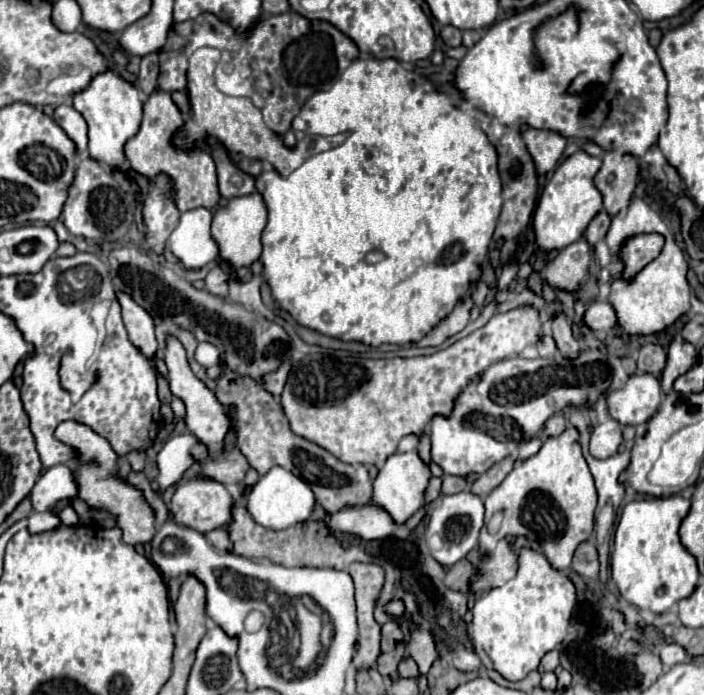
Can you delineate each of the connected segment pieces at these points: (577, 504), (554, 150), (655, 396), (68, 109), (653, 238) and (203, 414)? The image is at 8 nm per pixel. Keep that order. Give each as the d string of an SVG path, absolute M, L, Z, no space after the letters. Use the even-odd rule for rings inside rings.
M565 428L561 436L547 438L535 456L517 462L513 472L485 496L485 520L489 522L497 512L503 514L503 520L497 534L481 534L483 554L491 554L503 536L527 536L541 544L557 570L571 566L575 548L591 536L597 506L593 476L581 454L579 438L577 428Z
M527 128L523 132L523 140L527 144L529 154L533 156L539 176L555 168L567 144L567 138L563 134L553 130L537 130L537 128Z
M633 374L623 388L607 396L607 412L613 420L627 426L645 424L661 402L661 386L653 374Z
M59 104L55 108L53 120L75 142L75 154L81 156L81 152L87 150L87 124L85 124L83 116L71 104Z
M641 234L627 240L621 250L621 258L625 262L625 276L631 278L633 274L637 274L637 270L657 258L663 242L665 240L661 238L661 234Z
M169 338L167 340L167 350L165 350L165 364L169 368L169 388L173 392L175 398L179 398L185 404L185 424L187 428L197 434L199 442L203 442L211 454L211 458L217 458L223 454L225 450L225 436L231 428L235 428L235 418L229 414L229 410L225 410L225 406L217 400L215 392L211 388L207 388L207 384L203 380L199 380L187 362L185 350L181 346L181 342L177 338Z

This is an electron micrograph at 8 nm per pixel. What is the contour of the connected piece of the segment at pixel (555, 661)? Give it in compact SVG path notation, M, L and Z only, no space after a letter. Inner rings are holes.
M551 650L543 660L541 660L541 666L539 666L539 674L545 674L545 672L553 672L555 668L559 666L559 650Z

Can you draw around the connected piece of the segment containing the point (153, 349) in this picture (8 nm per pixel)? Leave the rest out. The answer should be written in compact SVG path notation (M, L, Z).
M119 292L117 298L119 298L119 304L123 308L123 322L125 322L125 328L129 332L129 340L147 360L155 360L159 344L155 338L153 318L141 306L137 306L133 300L129 300L127 294Z

